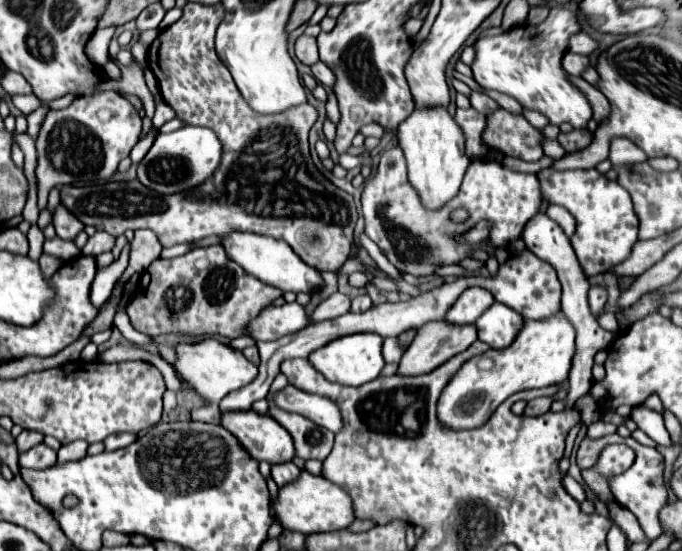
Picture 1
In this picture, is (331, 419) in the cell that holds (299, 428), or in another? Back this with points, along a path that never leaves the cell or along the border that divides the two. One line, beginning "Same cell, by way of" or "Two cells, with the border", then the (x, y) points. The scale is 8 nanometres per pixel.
Two cells, with the border (289, 383), (279, 394), (275, 395), (274, 400), (277, 407), (288, 412), (301, 414), (312, 420), (312, 422), (327, 428), (335, 435)

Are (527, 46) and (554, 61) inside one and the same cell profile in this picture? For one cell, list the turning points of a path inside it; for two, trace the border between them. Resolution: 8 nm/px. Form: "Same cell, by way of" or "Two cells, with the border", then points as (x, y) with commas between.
Same cell, by way of (551, 49)

